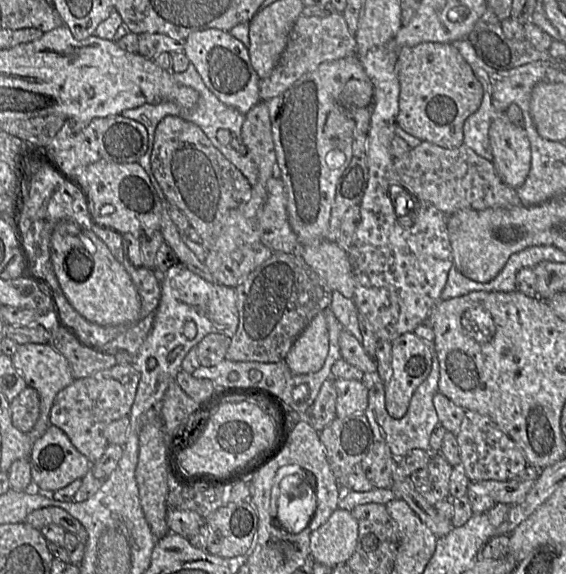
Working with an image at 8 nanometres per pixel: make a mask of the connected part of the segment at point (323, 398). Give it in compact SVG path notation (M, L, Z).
M327 379L308 411L308 421L318 432L329 425L336 416L336 390L335 379Z

